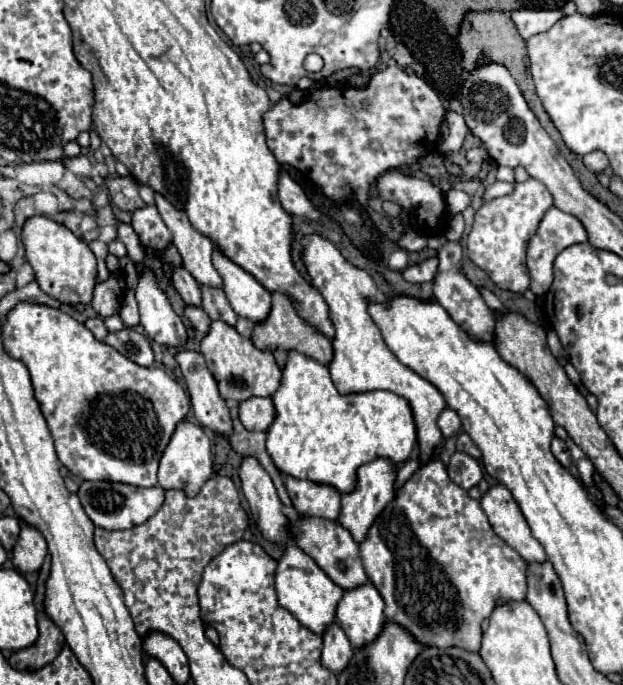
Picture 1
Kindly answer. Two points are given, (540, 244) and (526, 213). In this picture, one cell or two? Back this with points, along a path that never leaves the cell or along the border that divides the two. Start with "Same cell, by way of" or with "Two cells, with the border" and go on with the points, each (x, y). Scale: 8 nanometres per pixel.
Two cells, with the border (530, 289), (531, 278), (527, 267), (528, 244), (532, 236), (536, 234), (544, 214), (554, 205)

